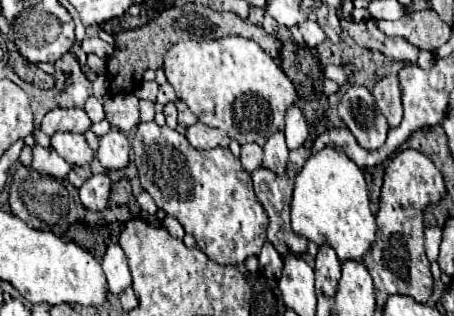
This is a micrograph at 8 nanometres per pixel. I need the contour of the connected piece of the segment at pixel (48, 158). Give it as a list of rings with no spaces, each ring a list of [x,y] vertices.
[[[39,145],[33,147],[33,163],[31,163],[31,167],[35,171],[43,173],[43,175],[47,173],[47,175],[57,177],[57,179],[65,177],[71,171],[71,165],[63,157],[59,157],[55,149],[43,148]]]

